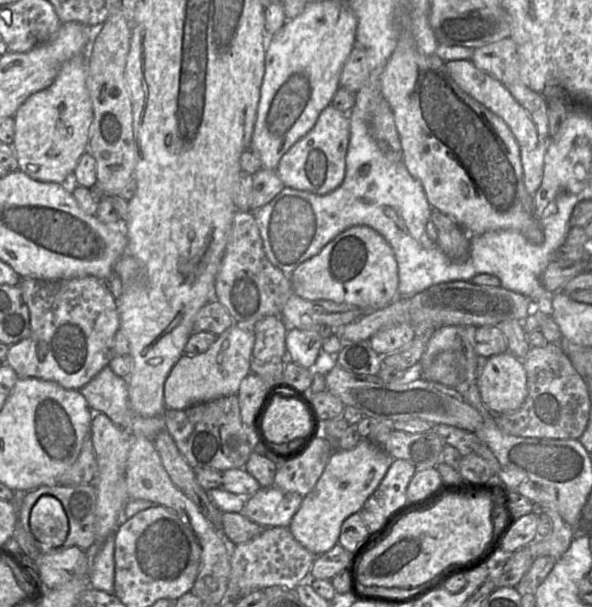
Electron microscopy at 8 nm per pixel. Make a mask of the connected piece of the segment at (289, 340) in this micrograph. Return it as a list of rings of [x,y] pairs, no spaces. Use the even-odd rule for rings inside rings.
[[[292,328],[286,334],[287,360],[308,369],[314,369],[322,353],[322,344],[318,330]]]

